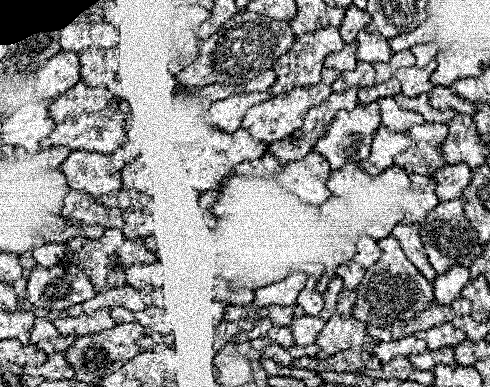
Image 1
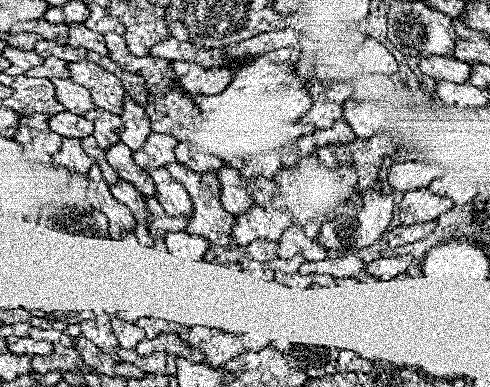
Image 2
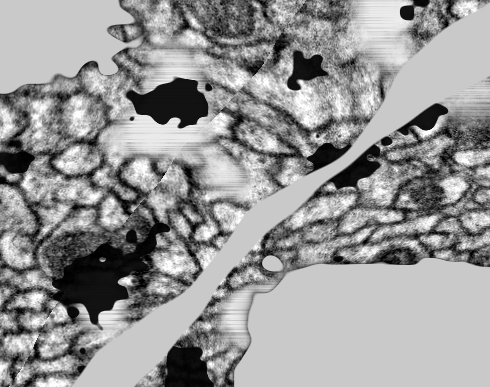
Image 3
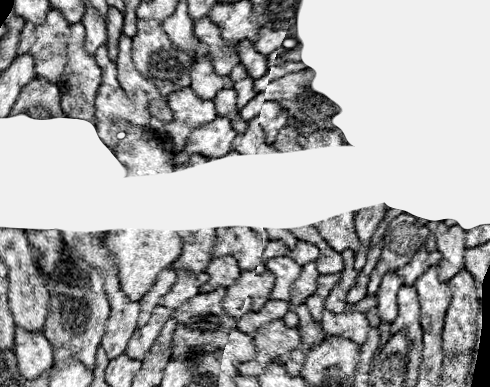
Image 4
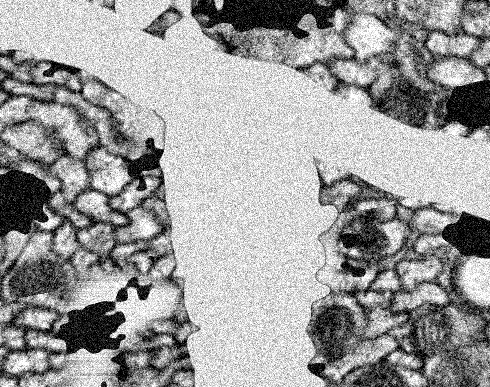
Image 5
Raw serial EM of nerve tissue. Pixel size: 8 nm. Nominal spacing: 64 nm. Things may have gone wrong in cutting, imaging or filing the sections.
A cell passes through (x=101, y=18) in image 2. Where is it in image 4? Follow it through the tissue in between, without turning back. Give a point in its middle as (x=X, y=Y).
(x=97, y=32)

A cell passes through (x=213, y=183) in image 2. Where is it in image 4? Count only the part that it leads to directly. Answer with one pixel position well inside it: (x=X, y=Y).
(x=240, y=242)

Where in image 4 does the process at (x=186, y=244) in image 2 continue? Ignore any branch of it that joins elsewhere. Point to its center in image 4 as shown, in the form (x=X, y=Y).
(x=284, y=268)

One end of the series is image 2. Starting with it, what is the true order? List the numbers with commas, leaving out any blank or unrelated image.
2, 3, 5, 1, 4

